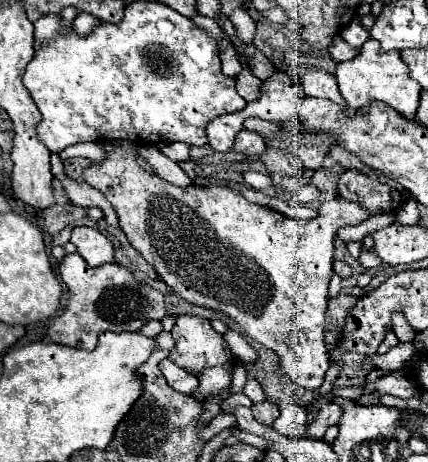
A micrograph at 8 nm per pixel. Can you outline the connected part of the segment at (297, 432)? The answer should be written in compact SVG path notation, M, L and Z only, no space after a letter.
M284 406L280 408L280 416L272 424L272 428L278 434L290 436L290 438L304 438L306 436L306 410L302 406Z

